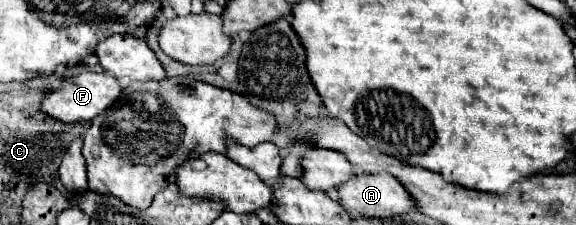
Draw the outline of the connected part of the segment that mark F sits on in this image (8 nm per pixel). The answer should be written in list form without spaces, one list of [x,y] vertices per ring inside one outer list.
[[[82,72],[70,78],[64,78],[60,88],[50,90],[44,100],[40,102],[40,112],[46,116],[58,118],[60,122],[72,124],[72,122],[88,122],[90,118],[104,112],[108,106],[112,106],[120,96],[120,84],[110,74],[94,74],[94,72]]]

